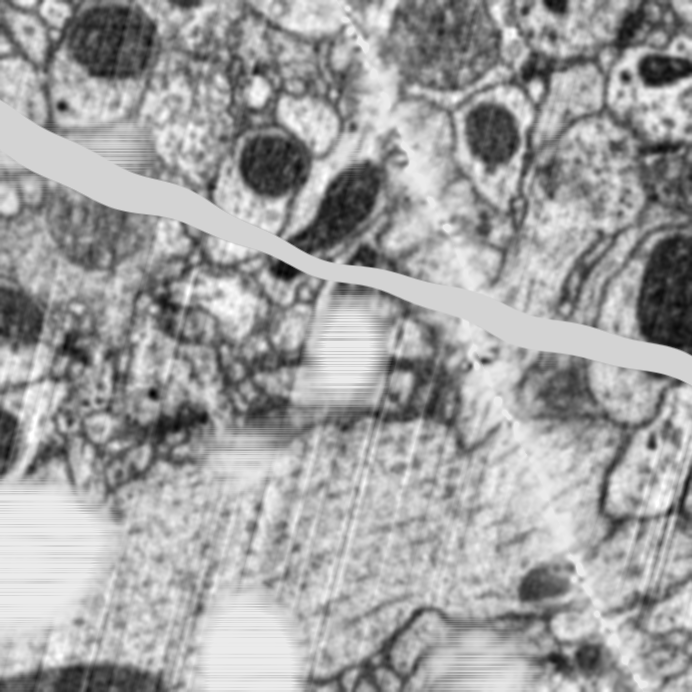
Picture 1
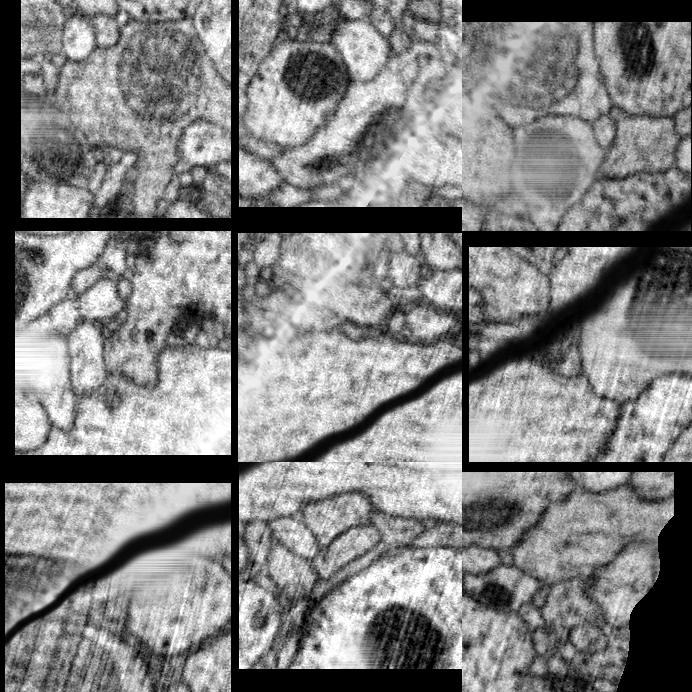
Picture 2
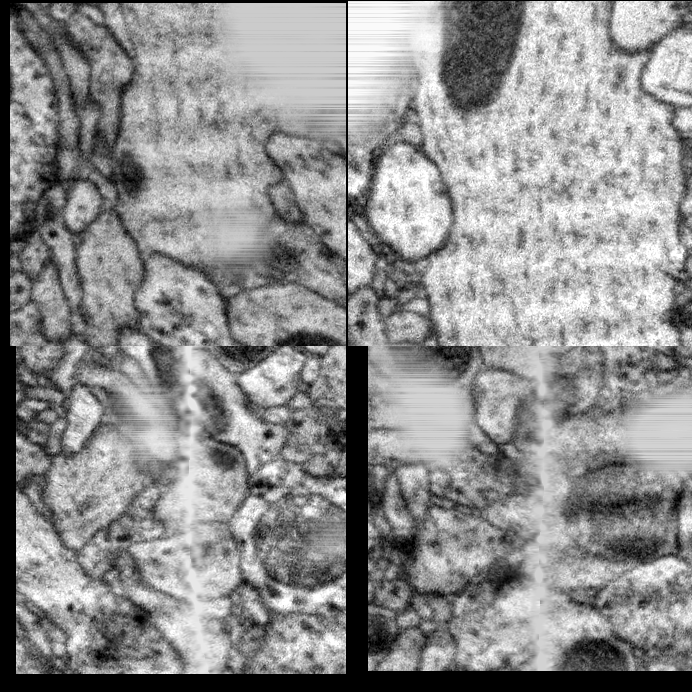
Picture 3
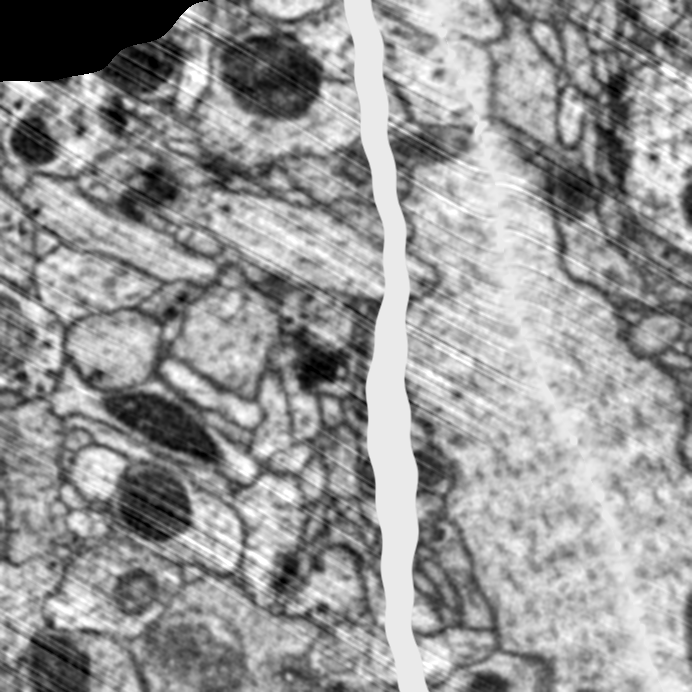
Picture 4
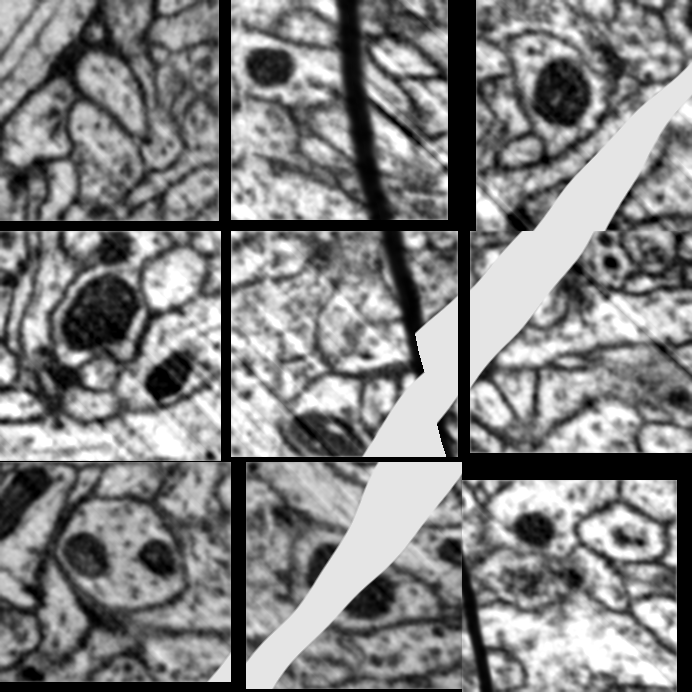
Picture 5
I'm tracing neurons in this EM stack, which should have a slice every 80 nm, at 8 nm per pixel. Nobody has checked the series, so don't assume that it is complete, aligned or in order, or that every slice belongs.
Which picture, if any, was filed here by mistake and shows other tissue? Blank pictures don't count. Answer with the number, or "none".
5

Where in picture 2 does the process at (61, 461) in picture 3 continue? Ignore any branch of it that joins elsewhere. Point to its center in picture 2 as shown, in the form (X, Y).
(513, 288)

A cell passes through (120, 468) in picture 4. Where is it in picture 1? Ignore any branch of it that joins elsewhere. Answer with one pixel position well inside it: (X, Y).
(313, 121)

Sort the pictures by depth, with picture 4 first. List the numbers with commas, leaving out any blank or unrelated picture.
4, 3, 1, 2

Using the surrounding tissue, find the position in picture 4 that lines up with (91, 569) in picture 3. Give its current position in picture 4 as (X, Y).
(199, 243)

